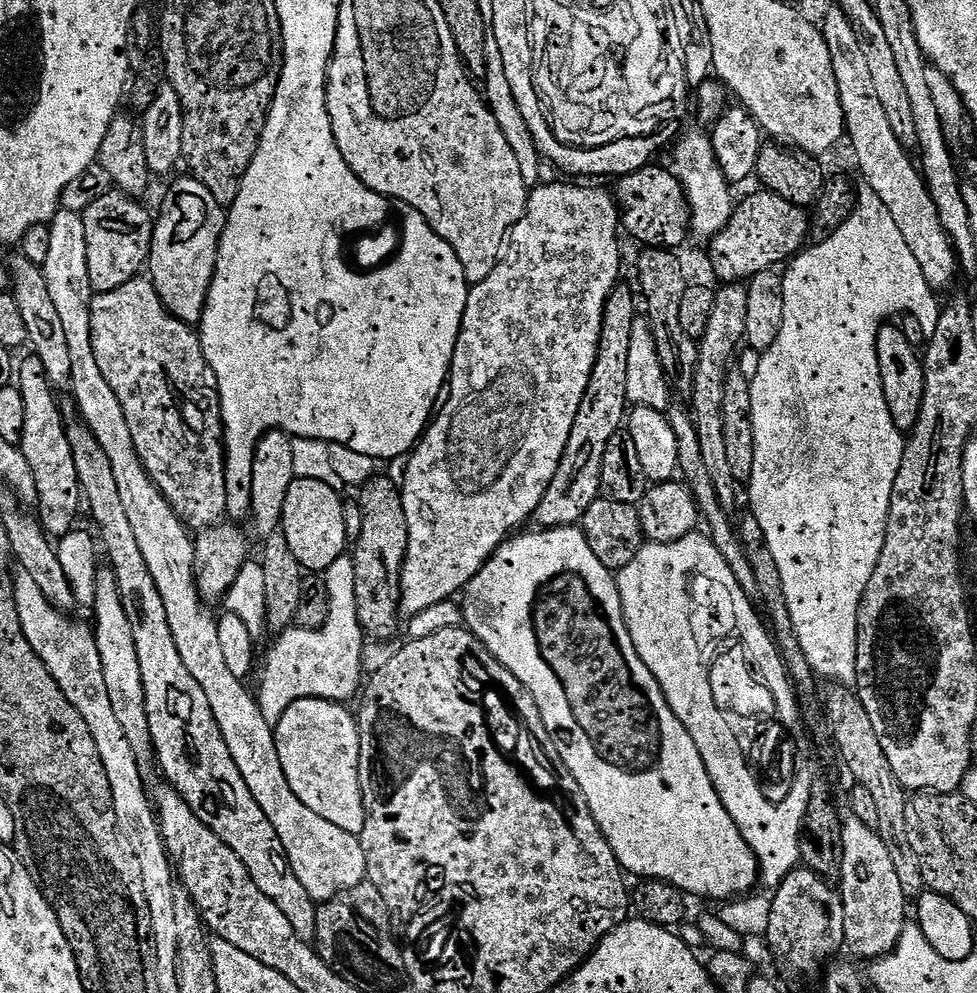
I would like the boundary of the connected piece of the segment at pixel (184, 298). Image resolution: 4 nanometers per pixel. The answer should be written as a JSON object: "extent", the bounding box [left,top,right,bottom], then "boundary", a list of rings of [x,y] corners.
{"extent":[146,174,226,326],"boundary":[[[191,174],[183,175],[177,175],[177,180],[169,186],[160,216],[158,212],[155,217],[146,272],[168,313],[184,324],[196,326],[208,304],[208,291],[224,233],[226,208],[216,201],[210,190],[206,190],[201,180]]]}

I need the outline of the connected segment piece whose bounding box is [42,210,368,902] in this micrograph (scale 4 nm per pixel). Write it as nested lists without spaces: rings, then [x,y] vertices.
[[[61,210],[52,217],[48,229],[50,246],[46,246],[46,262],[42,267],[46,278],[46,290],[50,292],[54,310],[58,313],[58,319],[62,322],[62,331],[66,334],[66,347],[70,349],[70,378],[72,379],[70,391],[76,398],[82,423],[92,431],[94,438],[98,438],[98,446],[102,446],[102,450],[106,450],[106,458],[110,458],[110,467],[114,469],[114,479],[118,485],[122,506],[126,509],[130,527],[134,530],[134,538],[138,538],[138,550],[142,550],[142,558],[146,558],[150,578],[154,578],[154,586],[160,595],[160,606],[164,609],[164,621],[168,623],[170,634],[174,634],[174,646],[178,648],[182,662],[186,662],[186,670],[194,674],[198,686],[202,686],[202,691],[206,693],[210,710],[214,710],[214,722],[218,722],[218,730],[222,730],[222,738],[226,738],[226,746],[230,750],[230,755],[234,757],[234,763],[242,773],[242,778],[246,778],[246,786],[250,786],[250,794],[254,794],[254,802],[262,806],[262,814],[266,814],[266,818],[270,818],[270,826],[278,830],[278,838],[282,838],[282,846],[286,850],[294,874],[298,874],[298,882],[306,886],[313,900],[317,902],[332,900],[338,893],[365,883],[368,874],[366,854],[357,837],[346,834],[346,830],[338,830],[338,826],[326,822],[326,818],[318,818],[318,814],[314,814],[310,806],[302,806],[302,802],[298,802],[298,794],[290,790],[290,782],[286,782],[282,762],[278,762],[278,746],[273,725],[268,724],[263,717],[257,697],[251,691],[248,693],[249,685],[243,680],[234,678],[234,674],[222,659],[222,645],[218,643],[217,617],[208,613],[209,605],[200,599],[200,592],[196,589],[196,546],[193,533],[189,531],[178,513],[172,511],[170,502],[160,493],[156,483],[149,478],[148,471],[144,469],[144,463],[138,458],[138,450],[130,434],[130,425],[126,423],[126,414],[122,414],[122,402],[118,402],[118,394],[110,390],[110,382],[102,378],[102,370],[98,370],[98,358],[94,358],[89,318],[94,293],[90,282],[90,270],[86,266],[84,217],[78,212]]]

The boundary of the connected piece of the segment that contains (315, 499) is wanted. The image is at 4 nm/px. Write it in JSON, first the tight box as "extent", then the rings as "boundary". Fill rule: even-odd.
{"extent":[280,477,350,574],"boundary":[[[302,477],[293,480],[290,490],[286,490],[280,528],[286,542],[290,542],[290,554],[294,554],[301,568],[309,573],[323,574],[340,556],[345,555],[350,544],[343,518],[345,501],[331,487],[333,485],[327,480]]]}

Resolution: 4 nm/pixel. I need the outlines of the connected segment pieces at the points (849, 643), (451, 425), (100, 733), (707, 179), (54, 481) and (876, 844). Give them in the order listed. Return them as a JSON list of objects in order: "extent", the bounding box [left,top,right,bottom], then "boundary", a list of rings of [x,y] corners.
[{"extent":[746,186,942,677],"boundary":[[[867,186],[859,189],[856,197],[856,209],[854,214],[850,214],[850,218],[846,218],[846,222],[842,222],[842,226],[838,231],[833,232],[832,235],[826,237],[825,240],[813,243],[811,246],[805,247],[787,265],[788,272],[783,273],[784,278],[784,309],[782,310],[782,330],[778,332],[778,339],[774,342],[774,346],[770,346],[770,350],[766,350],[762,354],[761,362],[758,365],[758,374],[750,381],[750,406],[752,407],[752,425],[754,426],[754,470],[750,478],[746,481],[746,488],[748,488],[748,496],[746,492],[746,500],[752,503],[750,508],[751,515],[762,518],[764,525],[764,538],[765,541],[774,543],[774,551],[776,553],[776,561],[778,562],[778,570],[782,574],[782,582],[786,586],[786,595],[788,597],[788,609],[790,610],[790,622],[794,626],[794,634],[798,634],[798,642],[802,646],[802,650],[809,654],[820,652],[820,664],[818,660],[818,672],[821,677],[824,676],[840,676],[843,672],[848,674],[855,673],[856,670],[856,655],[858,654],[858,614],[860,613],[860,603],[866,594],[866,586],[870,582],[870,578],[874,574],[874,570],[878,566],[878,558],[882,558],[882,546],[886,542],[886,526],[888,525],[888,515],[890,514],[890,502],[892,501],[892,487],[894,486],[894,478],[898,474],[898,470],[902,466],[902,454],[904,453],[904,446],[906,443],[905,433],[899,432],[894,426],[894,422],[890,418],[890,410],[886,406],[886,394],[882,390],[882,374],[878,370],[878,334],[881,327],[889,323],[888,320],[899,318],[905,314],[918,318],[918,322],[922,322],[925,330],[931,330],[938,326],[938,318],[942,311],[942,304],[939,300],[937,293],[932,291],[932,288],[927,285],[925,275],[922,274],[922,269],[918,264],[914,254],[910,254],[910,249],[906,246],[906,241],[902,238],[901,231],[898,230],[897,223],[890,216],[890,210],[883,205],[882,199],[878,198],[875,190]]]},{"extent":[400,182,622,617],"boundary":[[[580,182],[544,183],[537,183],[529,191],[528,210],[508,233],[506,251],[494,266],[494,270],[490,270],[490,274],[486,274],[482,282],[469,287],[466,310],[456,349],[452,355],[452,371],[448,377],[446,395],[428,427],[425,428],[423,436],[407,457],[407,468],[402,479],[402,495],[408,519],[408,549],[404,555],[404,567],[400,570],[400,610],[405,617],[418,614],[422,610],[430,610],[430,606],[443,600],[453,599],[457,593],[468,587],[468,583],[476,577],[478,570],[482,570],[485,562],[499,550],[501,544],[519,529],[516,527],[535,517],[536,508],[542,502],[550,482],[554,482],[554,474],[558,474],[566,442],[570,442],[570,430],[574,430],[576,415],[588,389],[596,356],[600,353],[604,304],[621,279],[620,240],[616,237],[622,232],[621,211],[611,191],[583,188],[580,185],[583,183]]]},{"extent":[15,571,182,968],"boundary":[[[21,571],[15,577],[15,586],[16,609],[26,642],[30,642],[34,654],[42,658],[46,670],[50,670],[55,682],[58,682],[62,694],[66,694],[68,701],[79,710],[90,726],[102,764],[106,766],[106,776],[110,778],[110,794],[114,794],[114,810],[118,814],[120,829],[126,838],[130,838],[138,866],[142,866],[142,890],[146,894],[150,922],[156,920],[156,926],[152,929],[152,947],[160,944],[160,964],[164,964],[164,968],[176,968],[176,949],[182,941],[180,923],[176,920],[178,886],[174,881],[174,864],[164,844],[157,809],[153,801],[152,804],[148,801],[148,792],[144,789],[144,776],[140,773],[143,772],[142,765],[137,762],[134,750],[122,730],[122,722],[118,722],[118,714],[114,714],[114,706],[106,690],[106,678],[102,674],[102,658],[98,654],[93,625],[71,620],[67,611],[50,603],[46,594],[38,590],[30,574]]]},{"extent":[670,131,734,242],"boundary":[[[707,131],[681,135],[675,148],[676,153],[670,156],[670,168],[680,180],[687,200],[691,235],[701,236],[704,242],[711,241],[724,229],[726,222],[730,222],[734,211],[733,189],[718,166],[712,138]]]},{"extent":[18,354,82,538],"boundary":[[[28,354],[24,361],[18,364],[18,387],[22,398],[26,402],[26,426],[22,430],[22,438],[19,449],[24,453],[26,462],[30,462],[30,470],[34,470],[34,486],[38,497],[38,519],[49,537],[59,538],[77,527],[76,515],[82,512],[82,493],[78,482],[78,470],[74,470],[74,454],[70,454],[70,442],[68,441],[68,430],[66,419],[60,413],[56,405],[54,386],[46,378],[46,366],[42,366],[42,358],[34,354]]]},{"extent":[838,814,910,962],"boundary":[[[848,814],[843,817],[840,825],[840,867],[838,869],[838,877],[840,876],[840,884],[838,883],[838,891],[841,896],[841,900],[845,906],[845,945],[847,951],[852,951],[854,955],[861,956],[862,959],[868,960],[867,962],[875,962],[880,959],[881,956],[887,956],[896,948],[896,943],[900,940],[900,935],[904,929],[906,923],[906,917],[909,915],[910,908],[904,905],[906,900],[906,893],[902,890],[902,882],[898,882],[898,870],[894,870],[894,858],[890,858],[890,850],[886,846],[886,842],[880,836],[879,831],[867,828],[856,818],[855,816]]]}]

